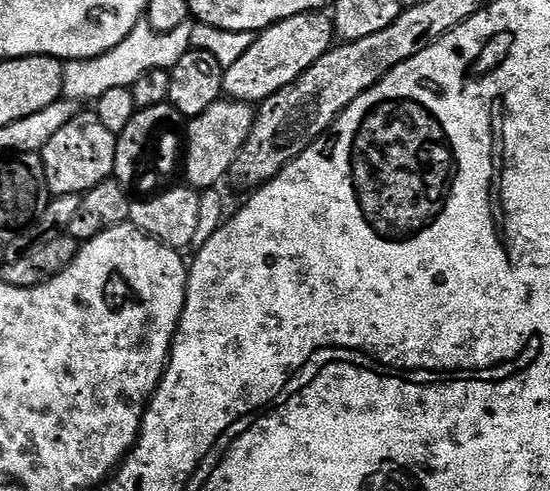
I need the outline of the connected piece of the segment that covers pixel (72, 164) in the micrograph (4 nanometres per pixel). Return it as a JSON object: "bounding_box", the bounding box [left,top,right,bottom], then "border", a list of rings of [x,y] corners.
{"bounding_box":[42,110,116,196],"border":[[[81,110],[50,141],[46,141],[42,158],[46,185],[53,196],[85,195],[94,185],[113,178],[114,153],[116,152],[116,135],[98,121],[95,110]]]}

